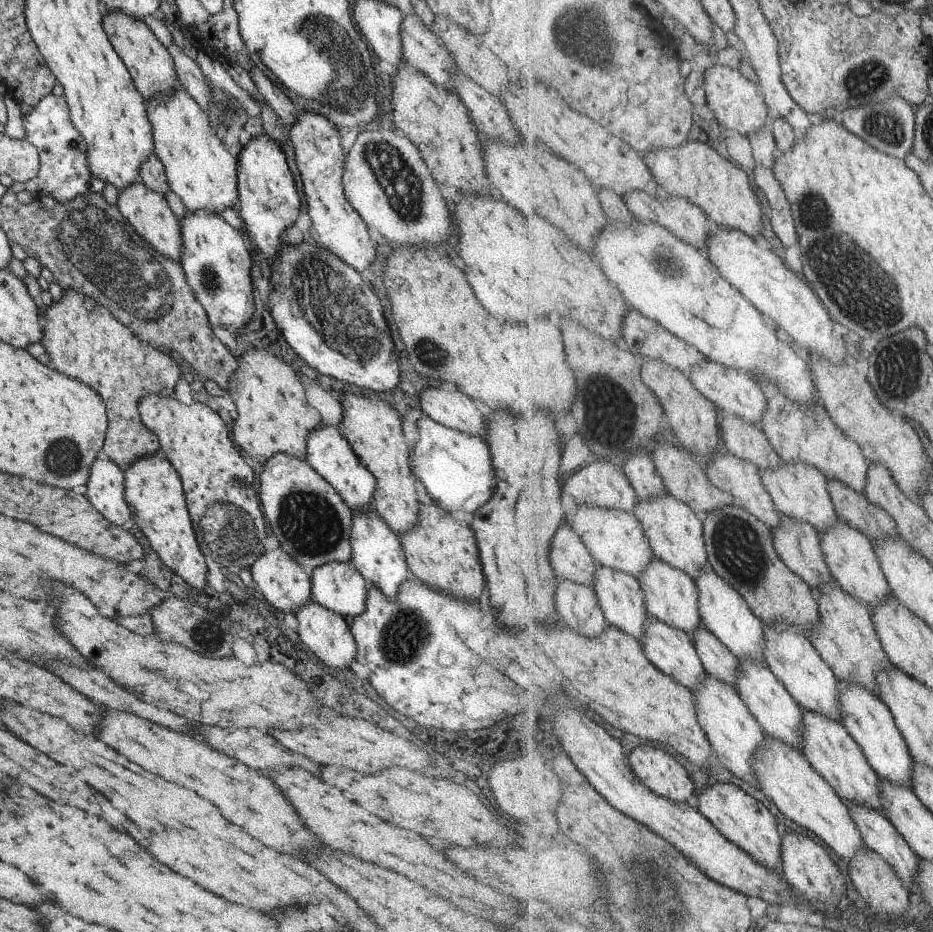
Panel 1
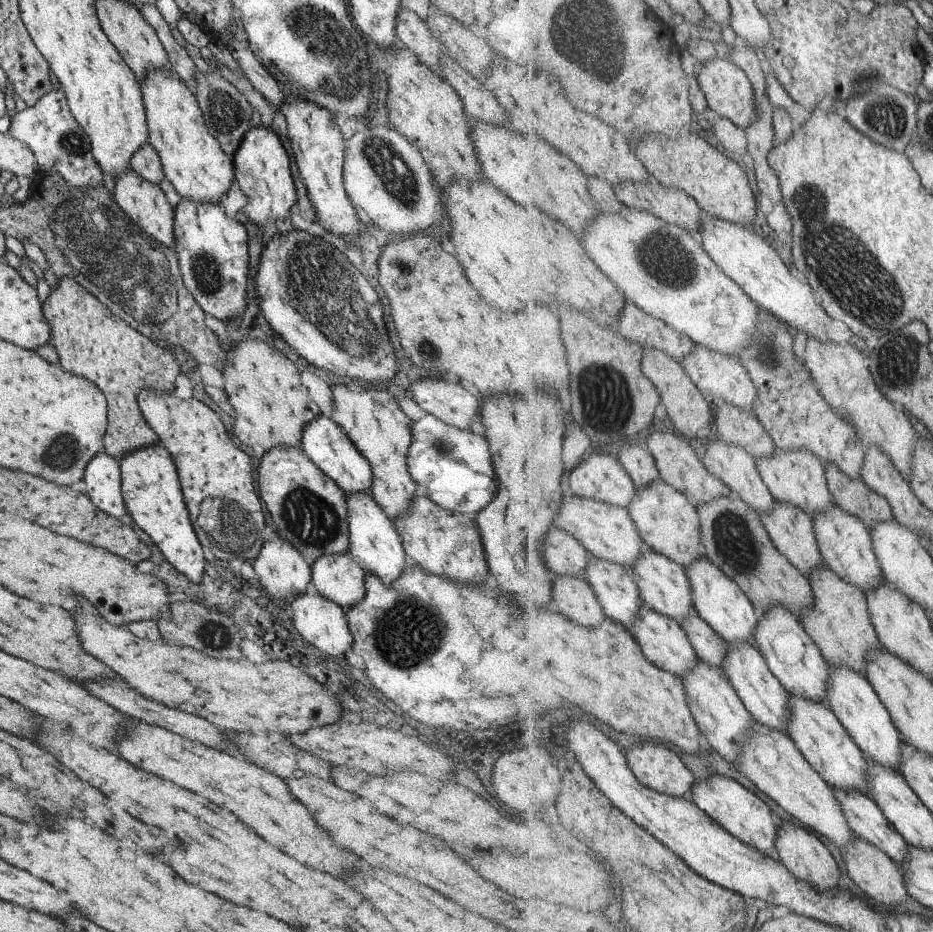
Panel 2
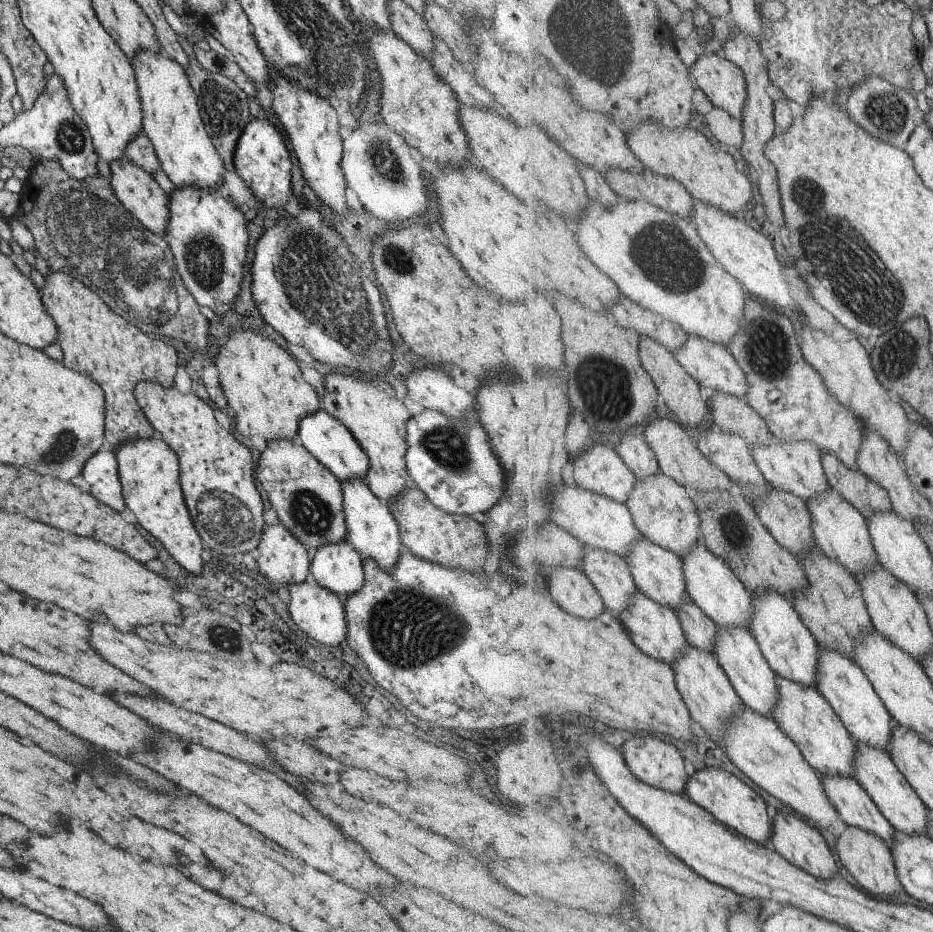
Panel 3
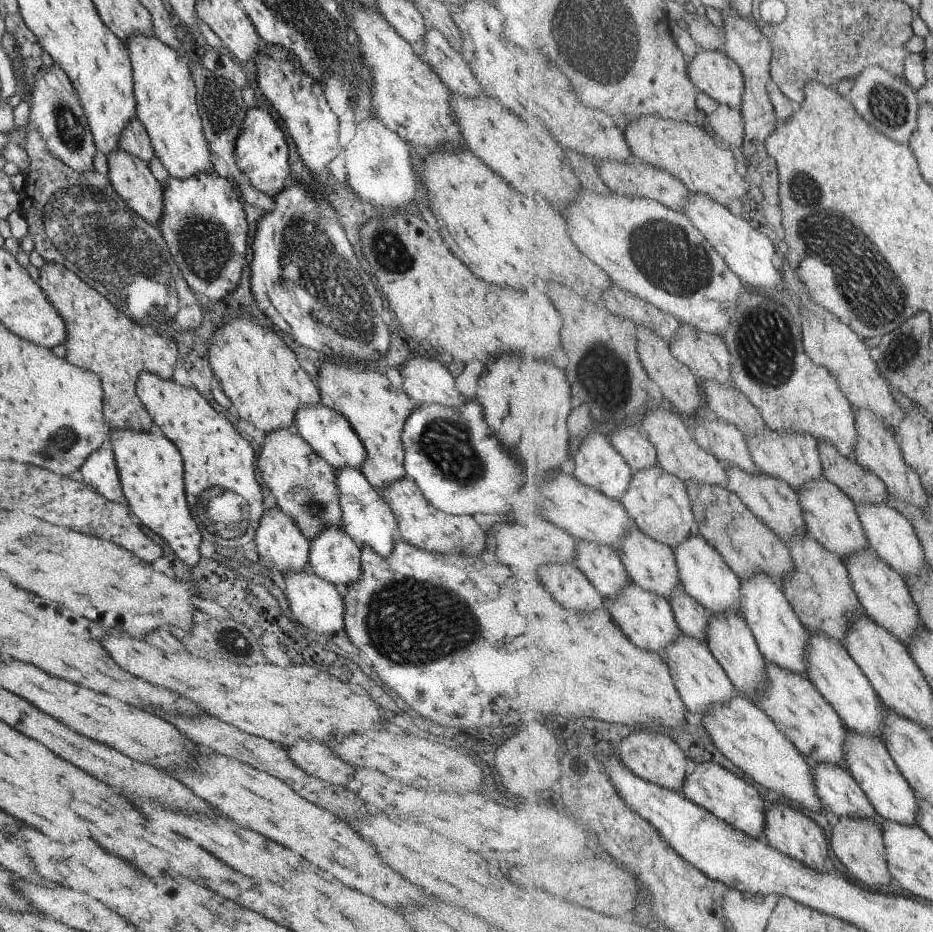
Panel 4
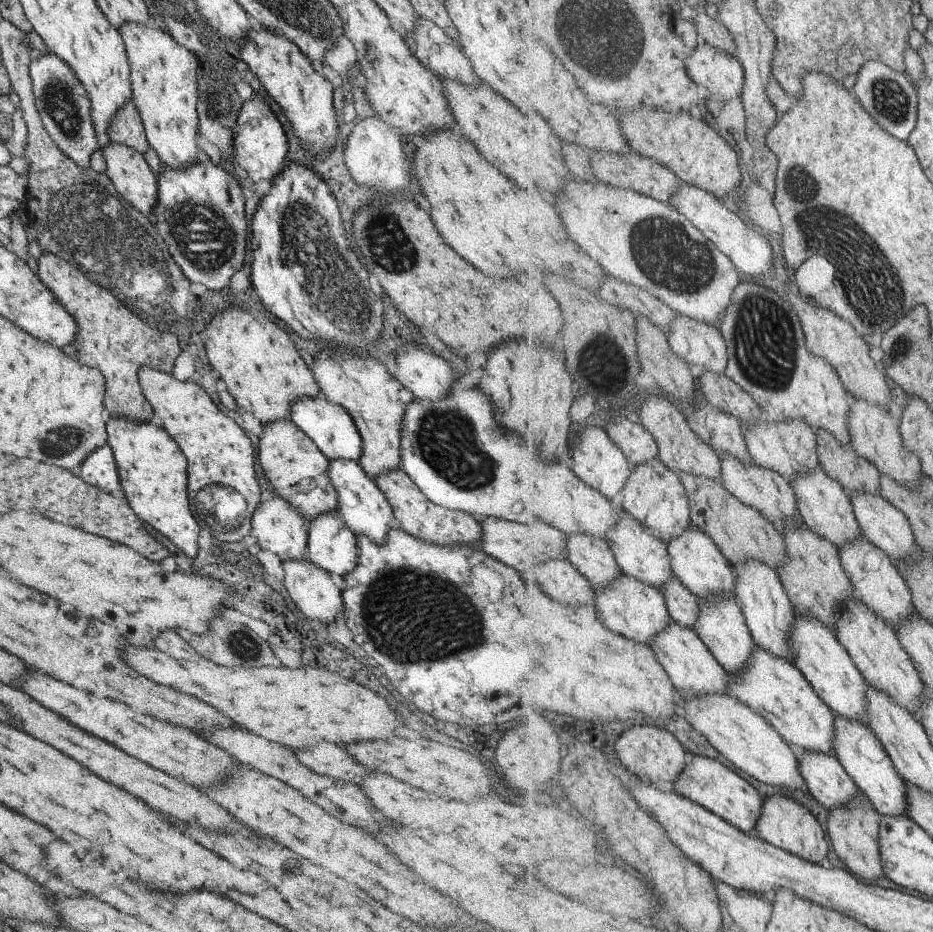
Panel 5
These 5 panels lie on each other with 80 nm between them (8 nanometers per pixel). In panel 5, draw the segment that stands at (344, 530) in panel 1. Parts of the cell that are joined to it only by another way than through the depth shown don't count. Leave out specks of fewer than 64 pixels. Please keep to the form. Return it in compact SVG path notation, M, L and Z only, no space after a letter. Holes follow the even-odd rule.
M290 418L275 419L262 425L258 438L257 458L274 492L295 507L305 519L306 530L312 518L318 514L337 510L336 492L327 474L326 456L321 454L313 441L298 429Z

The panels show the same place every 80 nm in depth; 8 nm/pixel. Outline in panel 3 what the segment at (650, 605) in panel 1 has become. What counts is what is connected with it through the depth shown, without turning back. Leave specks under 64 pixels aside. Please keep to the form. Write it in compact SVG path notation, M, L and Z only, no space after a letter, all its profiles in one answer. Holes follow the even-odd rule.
M641 535L636 540L636 543L632 544L632 549L625 559L628 561L638 590L649 595L649 598L657 601L659 604L668 606L670 609L678 612L678 608L684 603L688 592L684 562L681 558L672 550L659 546Z

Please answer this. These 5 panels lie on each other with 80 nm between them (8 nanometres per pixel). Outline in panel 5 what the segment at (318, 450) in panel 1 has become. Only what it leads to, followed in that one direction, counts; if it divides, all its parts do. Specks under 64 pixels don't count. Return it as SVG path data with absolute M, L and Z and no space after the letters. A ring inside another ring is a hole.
M322 394L314 397L296 398L290 404L289 418L305 433L326 459L347 459L357 462L361 454L362 442L352 418L338 404L329 402Z

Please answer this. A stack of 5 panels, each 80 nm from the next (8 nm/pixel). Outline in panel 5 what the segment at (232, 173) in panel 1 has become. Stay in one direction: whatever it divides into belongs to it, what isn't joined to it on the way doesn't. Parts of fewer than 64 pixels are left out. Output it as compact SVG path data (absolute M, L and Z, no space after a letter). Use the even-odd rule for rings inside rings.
M131 21L124 22L118 26L117 31L123 41L130 70L130 99L139 113L148 146L155 150L163 165L174 169L186 167L197 161L207 161L208 157L193 140L194 134L198 132L196 82L202 69L202 59L177 44L167 31L162 31L151 23L144 25Z

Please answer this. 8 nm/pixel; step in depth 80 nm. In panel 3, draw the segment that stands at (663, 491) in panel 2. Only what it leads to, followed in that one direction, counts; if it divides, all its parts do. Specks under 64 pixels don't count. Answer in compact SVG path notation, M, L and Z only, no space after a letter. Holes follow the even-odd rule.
M658 473L636 479L636 485L629 495L626 505L632 510L633 520L641 535L672 550L679 558L683 558L695 545L703 539L703 524L700 521L699 505L691 500L685 486L665 474Z

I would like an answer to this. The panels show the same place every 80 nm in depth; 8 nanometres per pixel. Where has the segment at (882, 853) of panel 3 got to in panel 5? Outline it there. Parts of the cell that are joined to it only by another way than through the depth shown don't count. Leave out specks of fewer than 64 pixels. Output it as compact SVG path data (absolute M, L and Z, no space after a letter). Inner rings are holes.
M863 790L845 806L831 810L827 817L828 835L840 860L859 878L879 883L885 876L880 846L882 821L883 815Z

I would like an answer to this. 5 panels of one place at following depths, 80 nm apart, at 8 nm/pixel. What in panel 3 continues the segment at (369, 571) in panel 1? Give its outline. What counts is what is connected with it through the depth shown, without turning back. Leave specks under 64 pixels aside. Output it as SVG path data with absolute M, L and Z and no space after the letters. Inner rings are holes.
M350 478L340 481L342 492L342 511L344 514L344 525L346 530L345 540L352 544L352 547L358 552L362 564L369 557L373 559L379 569L388 571L396 562L399 553L401 552L402 542L399 538L398 524L393 518L392 512L388 509L388 504L385 501L379 500L366 485L365 480L360 478Z

